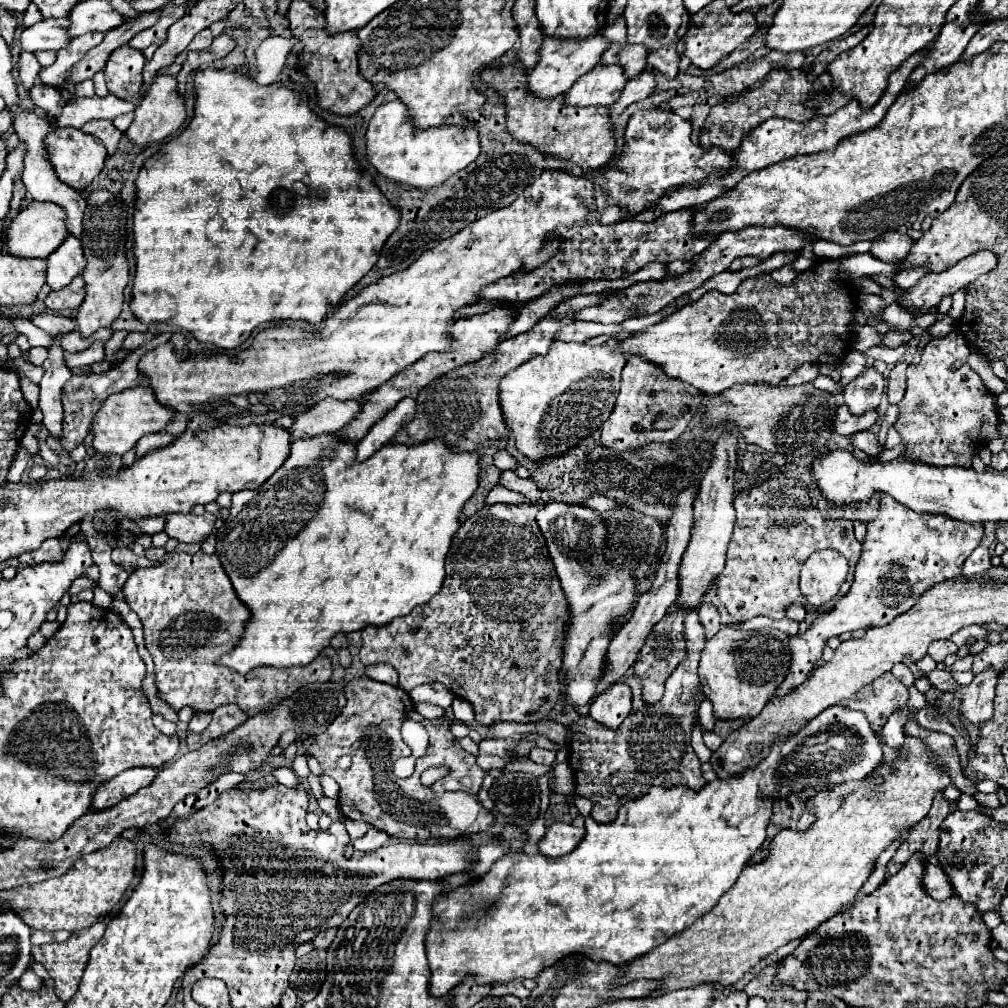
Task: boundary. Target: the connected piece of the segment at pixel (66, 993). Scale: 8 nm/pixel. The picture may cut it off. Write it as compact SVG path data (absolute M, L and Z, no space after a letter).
M101 922L93 928L71 934L71 938L63 944L33 946L31 956L35 958L35 962L41 962L47 968L49 976L55 980L55 994L59 1000L69 1002L77 992L79 980L89 960L89 952L101 940L103 932L105 924Z

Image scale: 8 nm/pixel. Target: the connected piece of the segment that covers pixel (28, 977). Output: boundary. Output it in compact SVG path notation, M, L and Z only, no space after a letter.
M27 970L27 972L25 972L25 976L21 976L19 986L21 986L23 990L37 990L37 988L41 986L41 980L35 976L35 972L33 972L33 970Z

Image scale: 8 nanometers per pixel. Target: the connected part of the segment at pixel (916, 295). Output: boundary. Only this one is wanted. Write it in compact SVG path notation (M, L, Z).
M981 250L973 256L963 258L961 262L957 262L945 272L925 274L913 288L909 288L903 296L899 296L897 302L911 314L929 312L937 308L945 296L963 290L981 274L991 272L995 264L997 264L997 256L991 250Z

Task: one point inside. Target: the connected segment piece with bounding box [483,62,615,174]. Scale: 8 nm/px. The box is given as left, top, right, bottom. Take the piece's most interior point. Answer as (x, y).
(585, 135)

